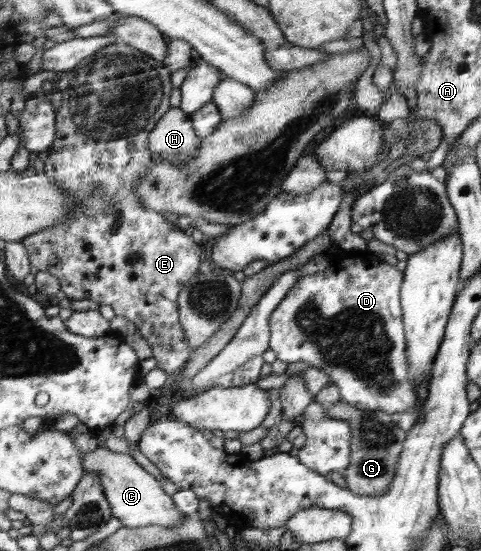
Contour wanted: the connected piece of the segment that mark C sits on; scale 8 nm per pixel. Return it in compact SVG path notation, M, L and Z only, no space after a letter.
M98 444L94 452L83 453L83 468L85 472L92 472L100 479L104 496L110 503L112 516L122 522L122 528L174 528L188 519L180 513L174 499L163 491L162 483L146 472L131 454L111 452L106 445Z

